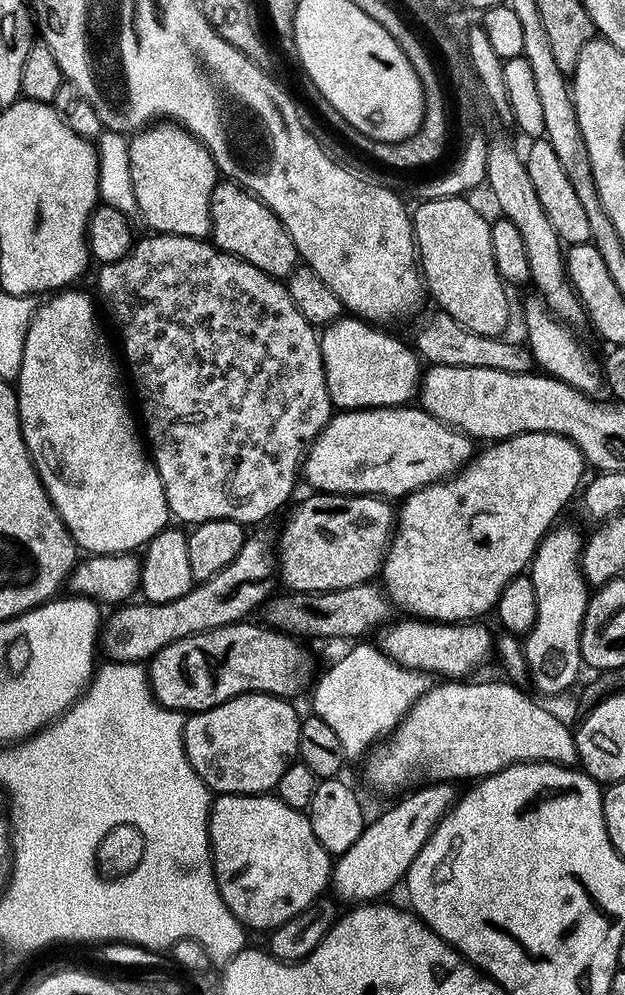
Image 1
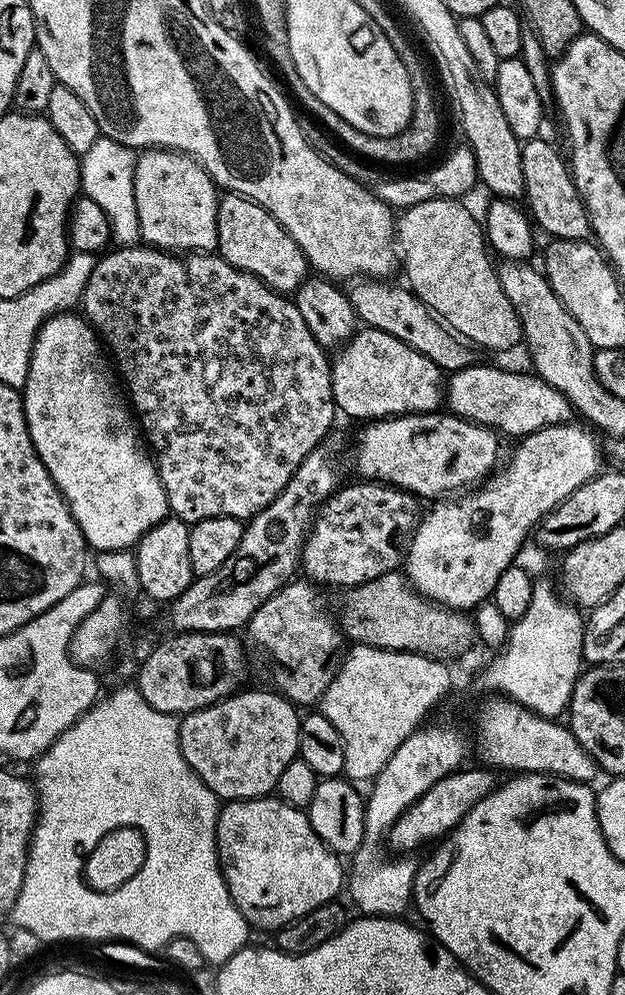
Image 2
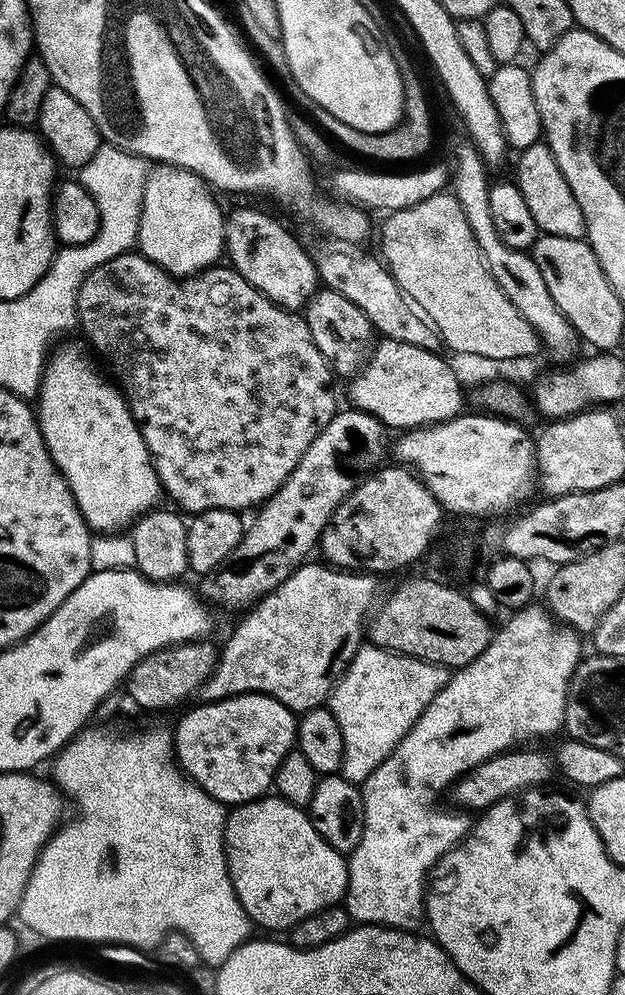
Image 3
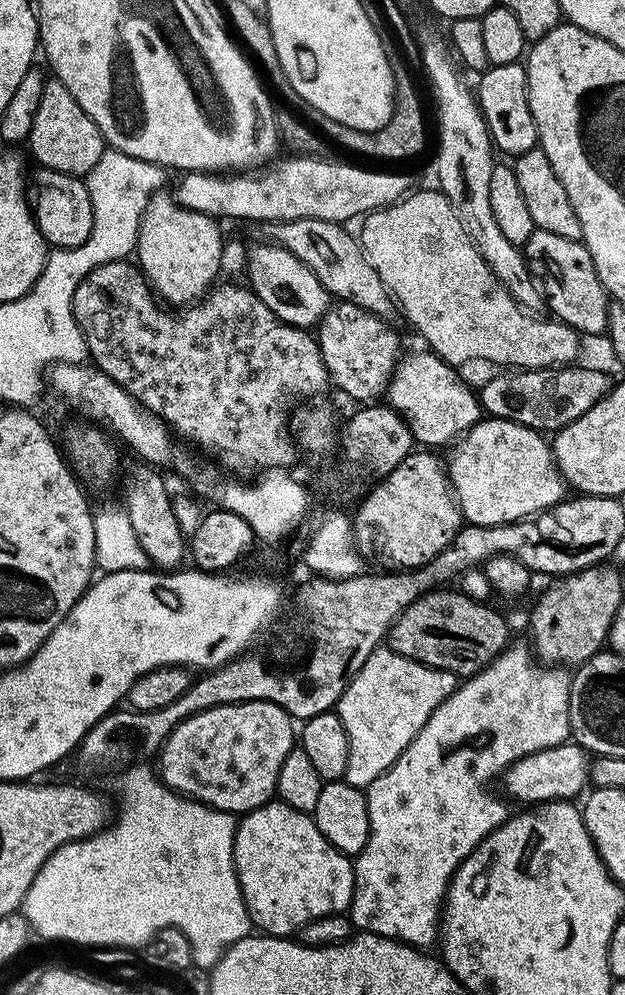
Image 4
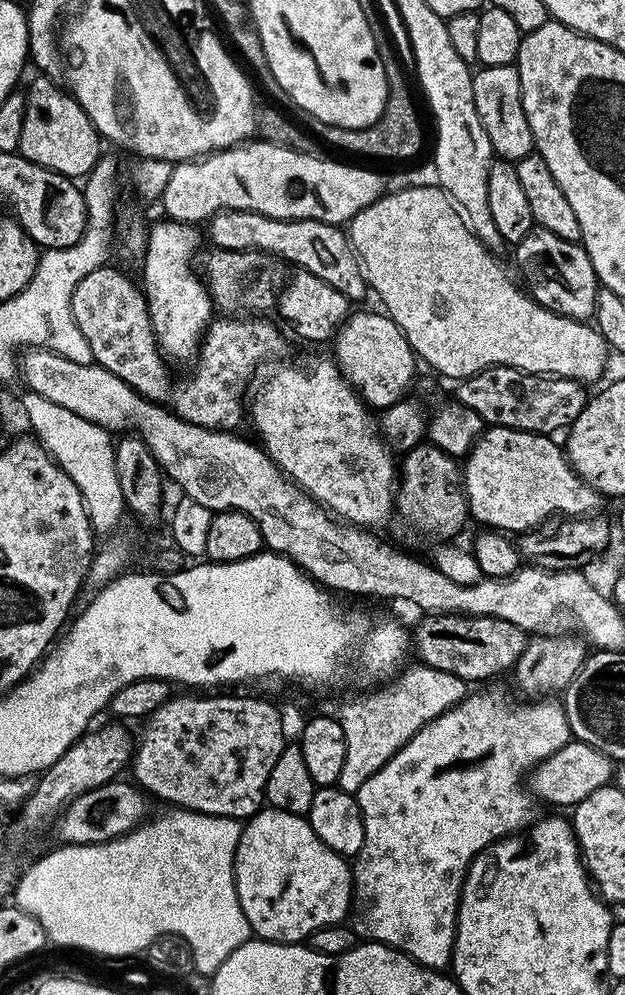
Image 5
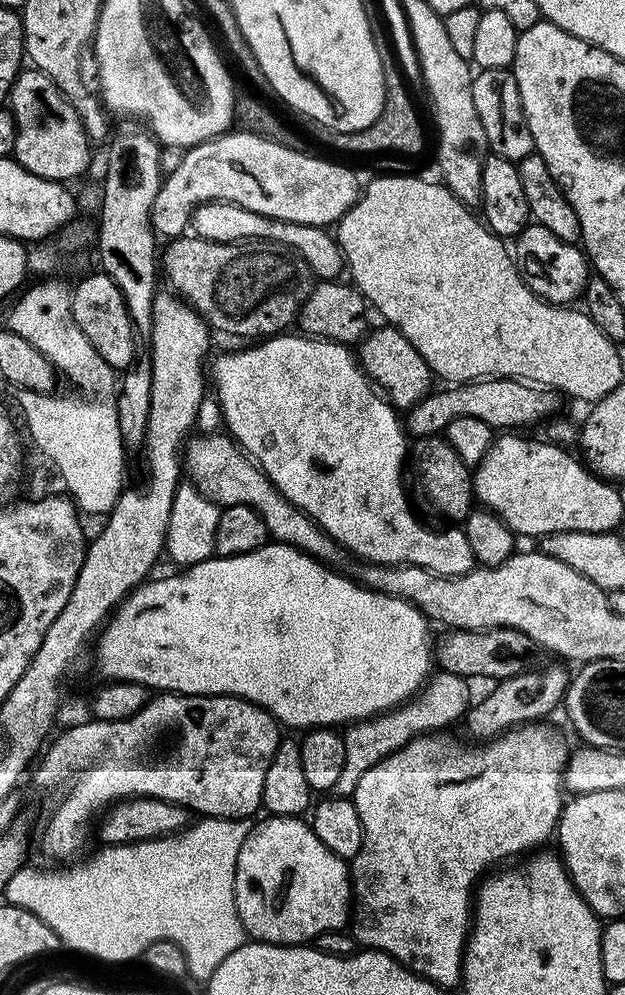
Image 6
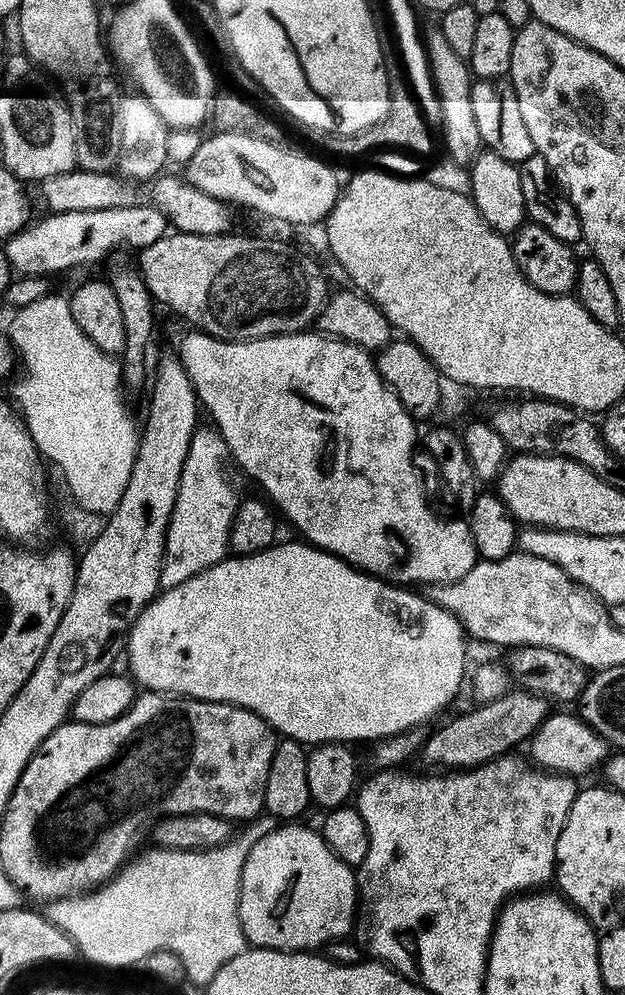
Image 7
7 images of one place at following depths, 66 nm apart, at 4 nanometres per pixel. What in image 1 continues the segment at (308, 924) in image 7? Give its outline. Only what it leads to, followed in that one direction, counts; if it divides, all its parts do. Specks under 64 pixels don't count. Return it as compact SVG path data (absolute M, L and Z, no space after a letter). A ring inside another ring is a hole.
M261 794L259 796L217 795L213 799L212 812L208 816L208 843L212 845L212 869L216 872L216 881L218 882L218 890L222 894L222 902L226 902L228 909L234 913L241 924L249 929L265 928L265 930L271 930L284 924L290 918L294 918L299 912L306 911L311 904L315 904L325 895L332 879L333 857L318 842L318 838L314 838L314 830L310 830L307 815L301 809L286 806L286 802L282 802L280 797L275 794Z

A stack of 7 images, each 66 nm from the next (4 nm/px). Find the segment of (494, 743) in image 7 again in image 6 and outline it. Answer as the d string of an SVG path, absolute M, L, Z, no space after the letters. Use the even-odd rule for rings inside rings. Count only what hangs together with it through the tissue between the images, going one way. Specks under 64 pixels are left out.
M552 668L549 672L536 671L529 670L518 676L512 676L508 680L501 680L485 700L477 699L466 715L469 734L477 736L477 741L487 742L503 736L512 728L519 728L522 724L547 721L548 715L564 703L564 693L568 690L570 672L564 668Z

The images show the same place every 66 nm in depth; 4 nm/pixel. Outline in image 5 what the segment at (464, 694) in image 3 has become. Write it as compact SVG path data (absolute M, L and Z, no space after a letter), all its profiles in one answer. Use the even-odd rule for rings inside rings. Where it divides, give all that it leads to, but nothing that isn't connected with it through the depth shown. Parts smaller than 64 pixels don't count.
M473 691L466 695L458 705L446 709L441 716L422 726L376 773L366 778L366 782L363 782L361 788L354 793L358 806L362 810L364 841L362 850L351 865L356 921L351 921L350 927L361 941L389 944L391 948L405 952L411 960L416 960L423 968L444 970L451 965L452 947L456 937L456 915L460 905L460 888L464 884L464 873L471 866L473 858L482 849L487 848L492 841L503 840L505 836L514 836L533 823L532 803L534 803L534 797L526 787L526 774L531 773L537 764L550 758L550 754L554 754L573 739L563 703L556 701L555 704L555 699L552 698L541 698L531 702L516 700L511 700L504 692L474 693Z

